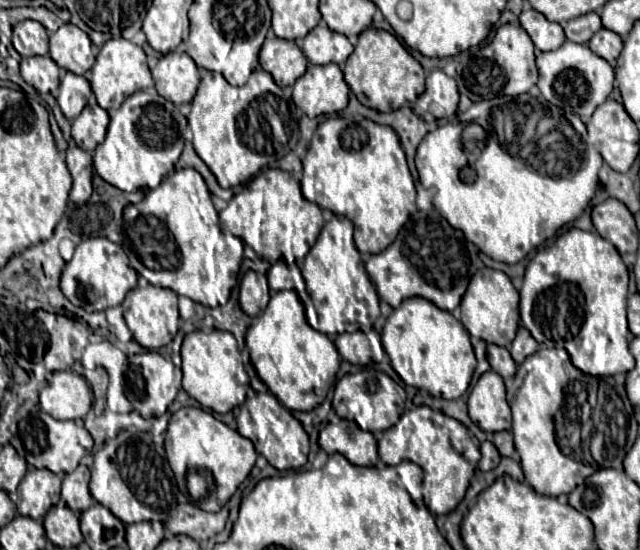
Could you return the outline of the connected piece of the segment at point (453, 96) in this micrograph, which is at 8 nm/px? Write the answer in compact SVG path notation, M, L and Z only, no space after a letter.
M434 69L426 77L426 91L418 97L416 107L422 117L452 117L458 107L458 85L452 77L448 77L442 69Z

